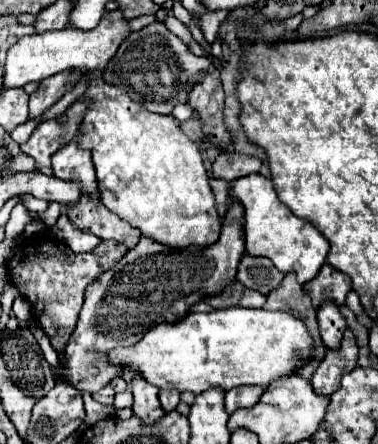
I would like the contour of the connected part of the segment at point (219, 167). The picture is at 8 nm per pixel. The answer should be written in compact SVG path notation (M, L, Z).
M223 152L213 162L211 172L213 172L213 178L233 182L241 176L249 176L253 172L259 172L259 168L261 168L261 162L257 158L237 154L237 152Z

